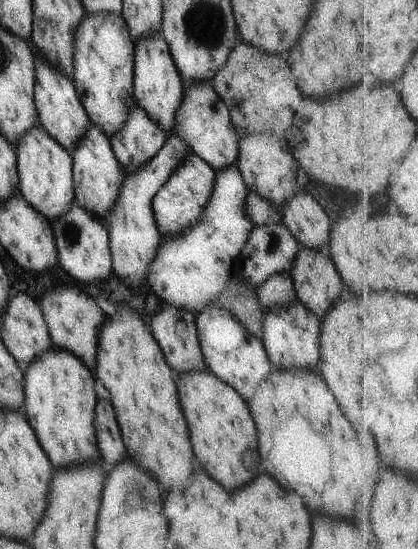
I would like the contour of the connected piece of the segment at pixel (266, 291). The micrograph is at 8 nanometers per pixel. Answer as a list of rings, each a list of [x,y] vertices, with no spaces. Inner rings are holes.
[[[286,271],[269,276],[255,288],[255,293],[264,312],[296,301],[292,279]]]

